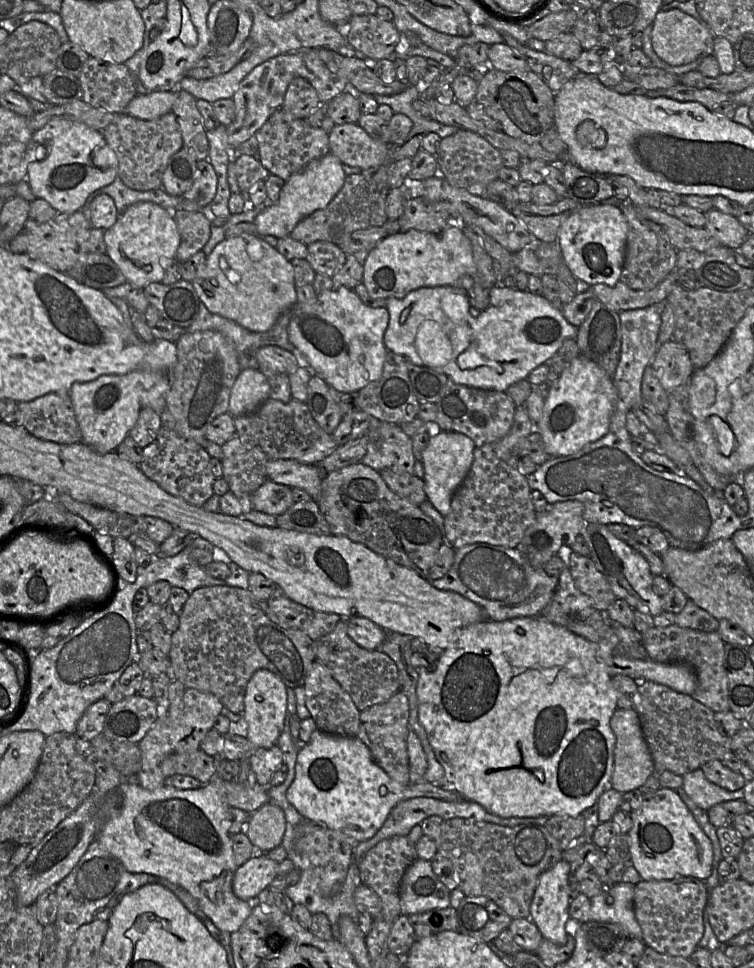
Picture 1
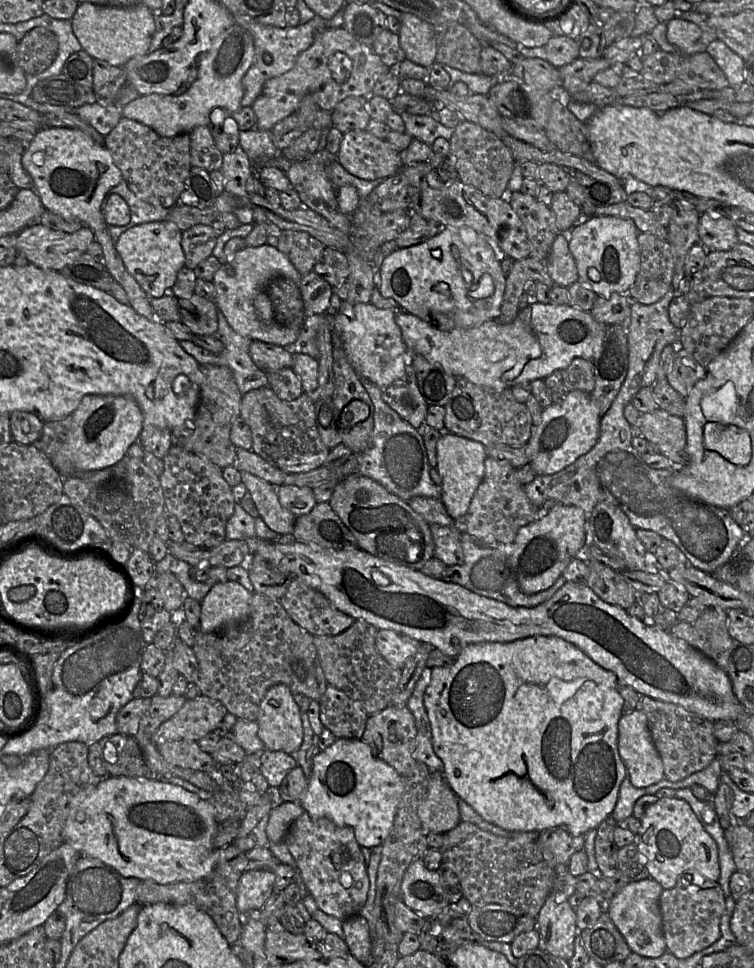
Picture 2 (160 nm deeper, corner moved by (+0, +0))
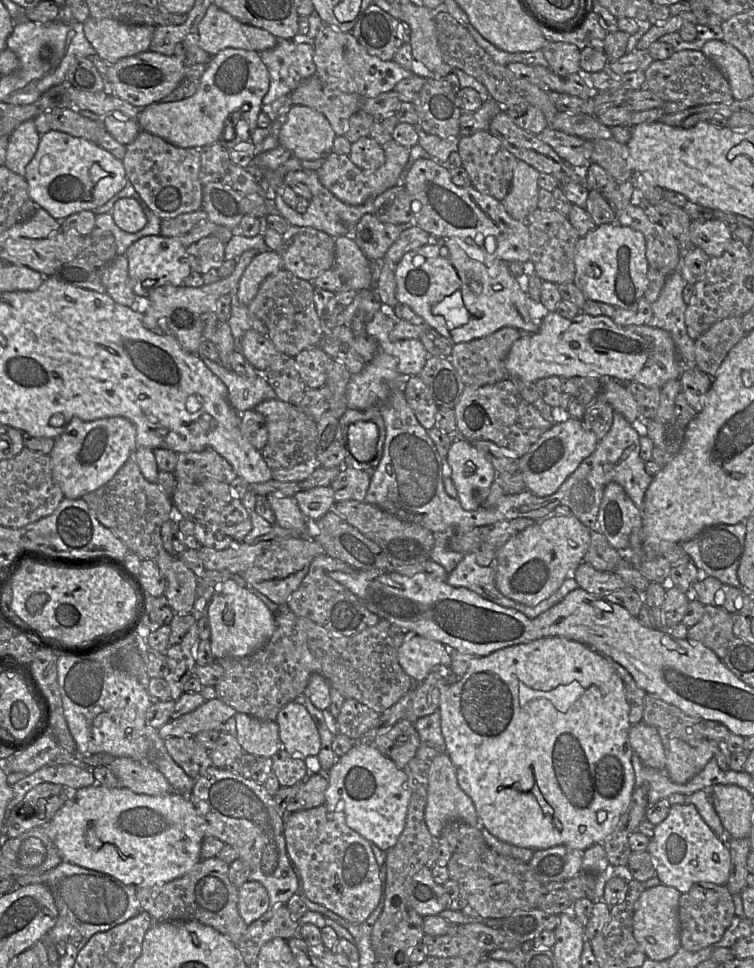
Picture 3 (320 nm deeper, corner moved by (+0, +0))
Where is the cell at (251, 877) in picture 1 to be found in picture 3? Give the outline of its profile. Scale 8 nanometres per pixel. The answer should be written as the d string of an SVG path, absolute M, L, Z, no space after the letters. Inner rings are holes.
M247 881L239 888L238 909L247 925L258 920L270 907L268 892L261 883Z

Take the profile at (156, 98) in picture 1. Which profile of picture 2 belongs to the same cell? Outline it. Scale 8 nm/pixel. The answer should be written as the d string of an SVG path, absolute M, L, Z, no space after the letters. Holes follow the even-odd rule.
M238 23L222 32L212 48L199 58L198 77L189 89L181 95L141 95L121 108L123 117L143 123L164 137L174 137L181 133L190 133L197 126L209 126L210 114L216 107L221 107L232 114L242 107L244 96L243 77L254 61L254 41L249 31Z

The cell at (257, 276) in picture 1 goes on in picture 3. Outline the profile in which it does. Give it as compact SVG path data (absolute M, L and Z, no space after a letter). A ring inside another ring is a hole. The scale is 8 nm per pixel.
M277 251L257 253L245 268L237 285L237 299L248 306L257 294L263 280L283 268L283 260Z

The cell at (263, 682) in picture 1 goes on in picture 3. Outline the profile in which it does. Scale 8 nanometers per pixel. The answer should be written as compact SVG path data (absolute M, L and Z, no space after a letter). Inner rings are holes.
M291 701L279 711L276 722L279 736L292 757L317 757L321 739L315 722L304 705Z

